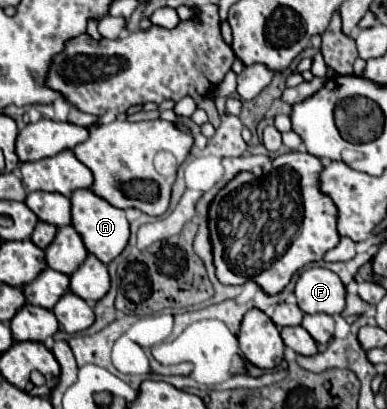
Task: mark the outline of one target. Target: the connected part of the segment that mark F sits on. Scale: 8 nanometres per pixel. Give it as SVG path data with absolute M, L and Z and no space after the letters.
M323 267L305 269L295 285L295 295L303 313L337 315L345 309L345 287L341 279Z

